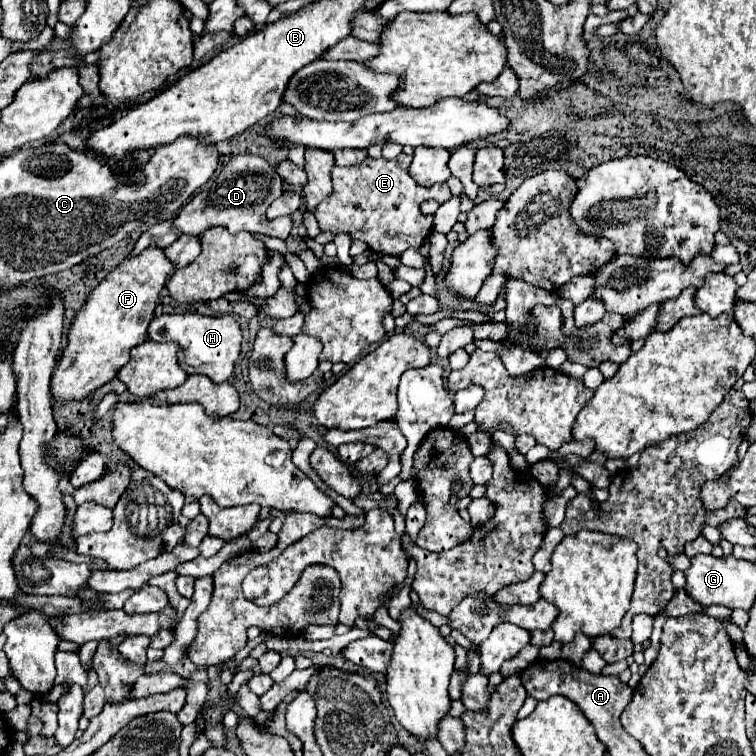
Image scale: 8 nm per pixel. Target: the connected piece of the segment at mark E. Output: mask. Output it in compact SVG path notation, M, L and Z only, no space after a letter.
M400 154L396 160L372 160L366 158L358 166L334 168L332 182L334 192L318 204L314 212L322 232L348 232L354 240L364 240L378 254L400 256L408 248L418 248L432 230L432 216L420 214L424 200L436 198L438 202L450 200L448 184L434 184L430 188L420 186L408 172L410 156Z

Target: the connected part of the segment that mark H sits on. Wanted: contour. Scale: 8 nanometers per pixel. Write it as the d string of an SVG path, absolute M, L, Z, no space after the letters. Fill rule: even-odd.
M162 314L150 322L148 338L156 342L176 342L180 346L178 364L186 374L206 374L212 382L226 382L234 374L234 366L242 350L242 330L232 316L202 314Z

